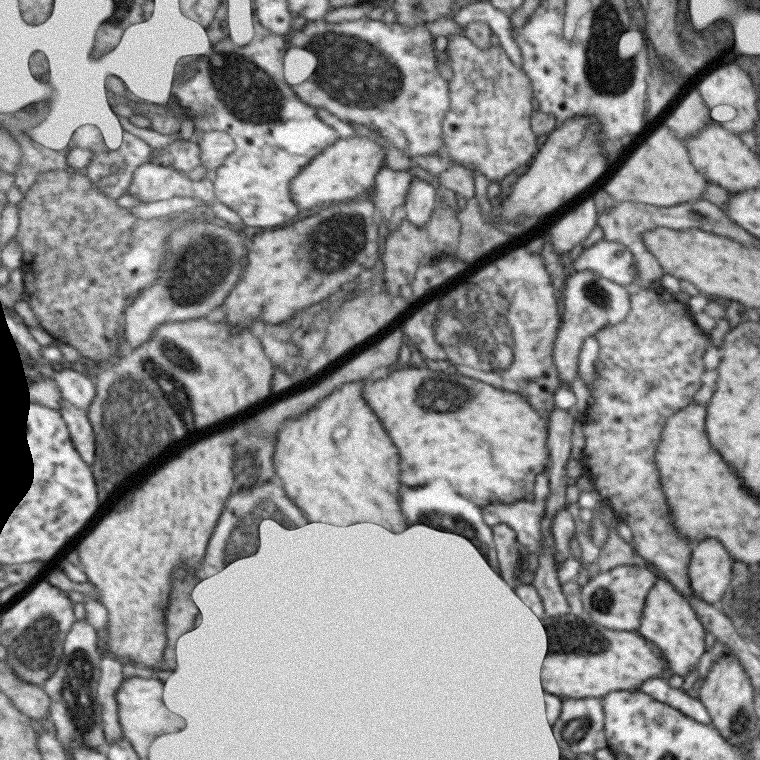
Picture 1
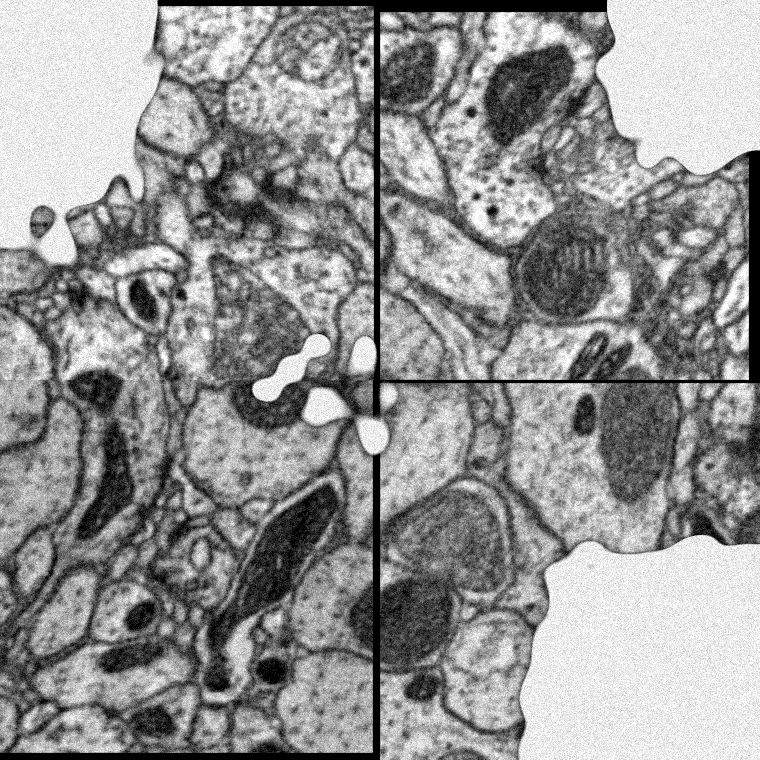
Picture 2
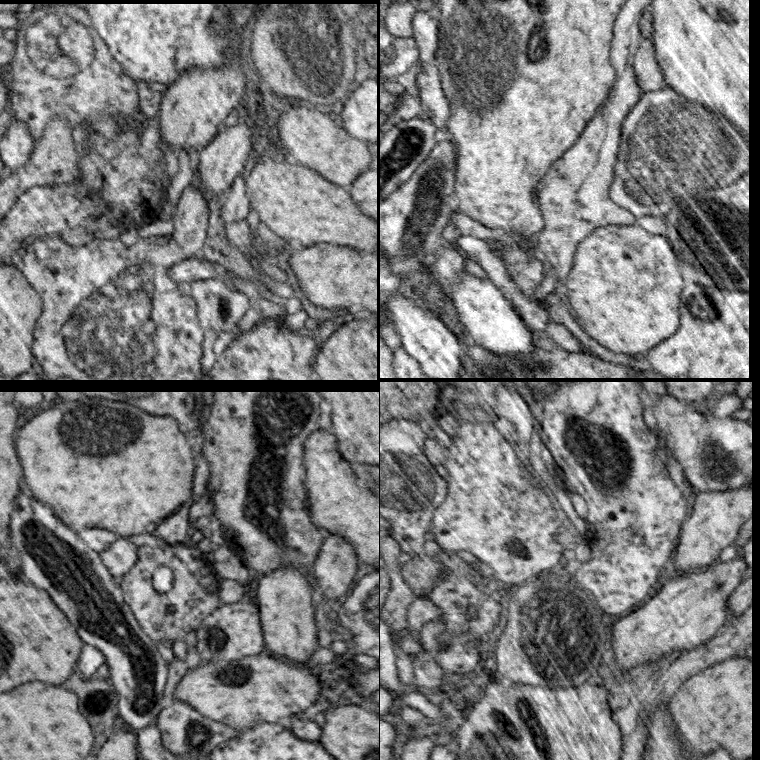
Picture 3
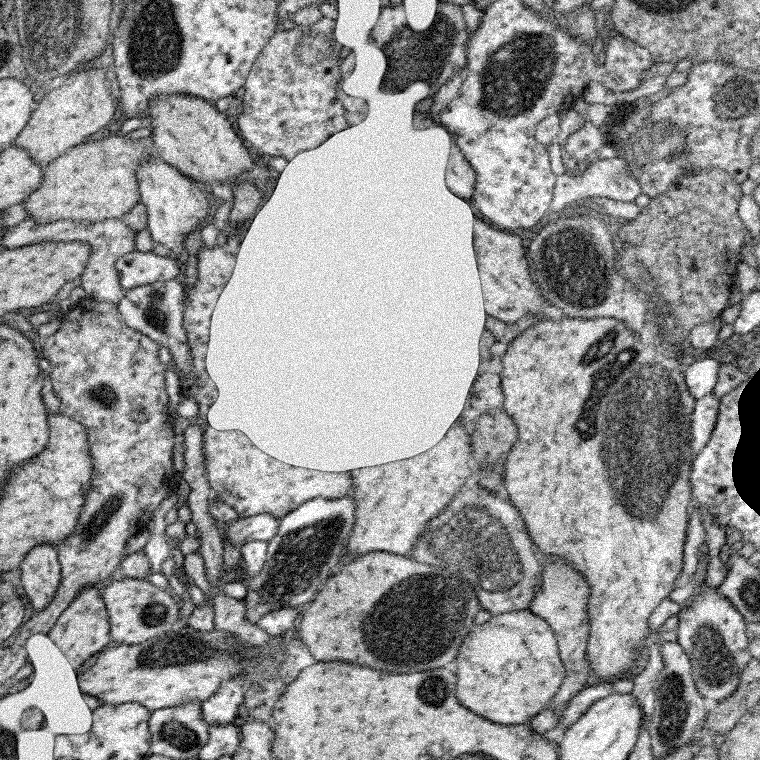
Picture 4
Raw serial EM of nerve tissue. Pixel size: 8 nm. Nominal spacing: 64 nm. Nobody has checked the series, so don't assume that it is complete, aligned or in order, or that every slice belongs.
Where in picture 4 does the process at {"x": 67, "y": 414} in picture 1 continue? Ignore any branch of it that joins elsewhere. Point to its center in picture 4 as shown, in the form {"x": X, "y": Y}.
{"x": 701, "y": 419}

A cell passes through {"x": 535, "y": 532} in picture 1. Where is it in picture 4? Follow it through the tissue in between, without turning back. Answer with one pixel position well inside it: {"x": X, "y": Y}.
{"x": 261, "y": 528}

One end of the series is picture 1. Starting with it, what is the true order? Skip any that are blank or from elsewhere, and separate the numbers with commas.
1, 4, 2, 3

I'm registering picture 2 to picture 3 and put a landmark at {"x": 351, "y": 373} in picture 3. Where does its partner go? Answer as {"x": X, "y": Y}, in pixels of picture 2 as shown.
{"x": 19, "y": 363}

